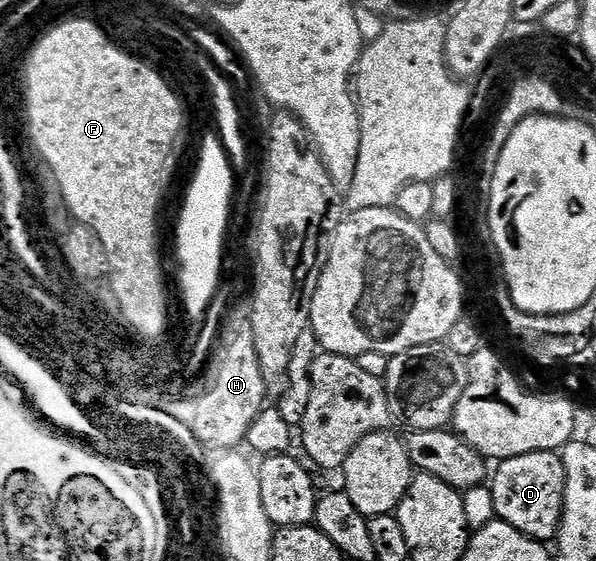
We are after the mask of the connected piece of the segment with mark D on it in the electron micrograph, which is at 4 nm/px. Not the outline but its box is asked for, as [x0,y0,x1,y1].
[489,450,566,542]

